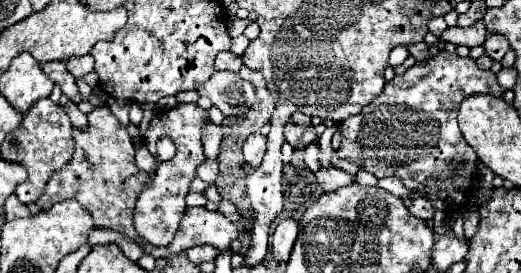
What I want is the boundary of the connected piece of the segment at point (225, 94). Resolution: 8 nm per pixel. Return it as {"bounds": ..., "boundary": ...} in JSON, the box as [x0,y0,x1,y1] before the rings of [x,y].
{"bounds":[196,72,256,116],"boundary":[[[214,72],[212,78],[196,90],[200,96],[210,98],[224,116],[244,116],[256,100],[254,86],[234,72]]]}

